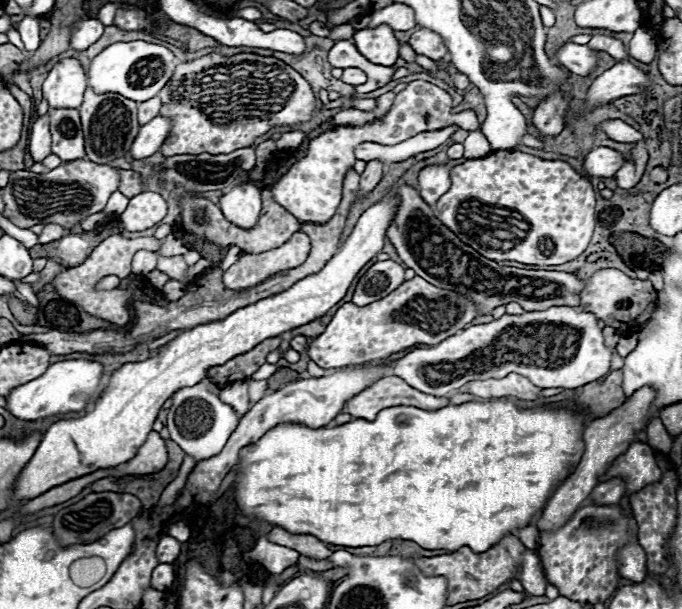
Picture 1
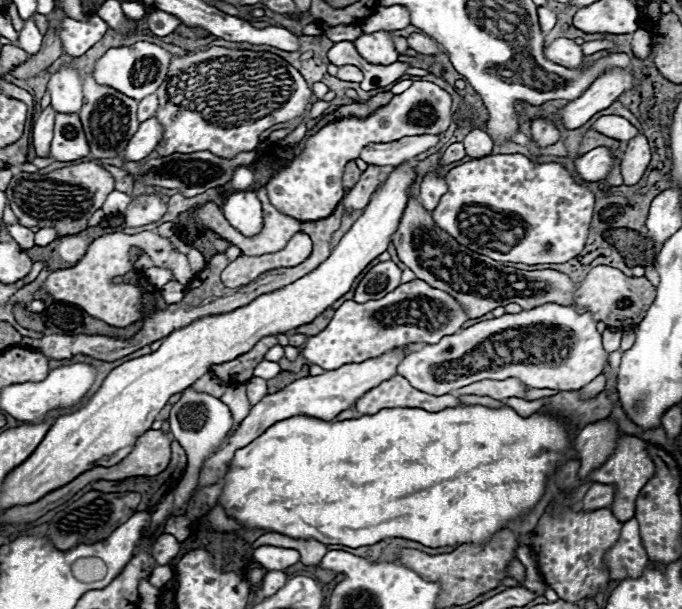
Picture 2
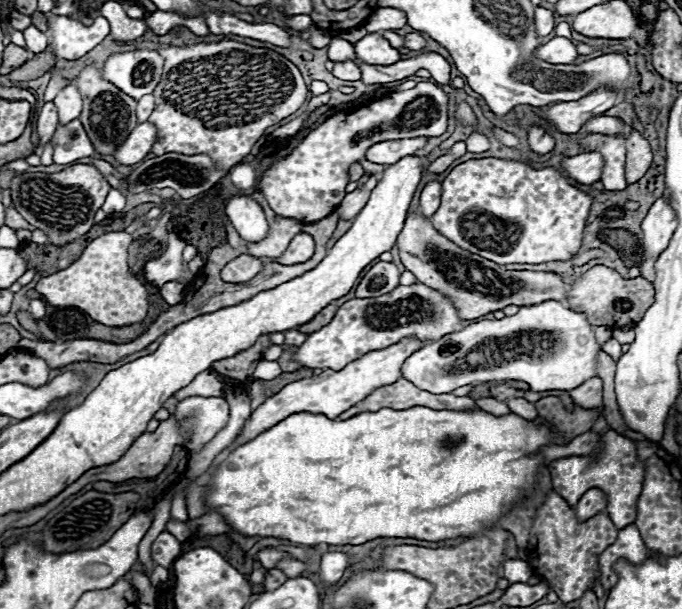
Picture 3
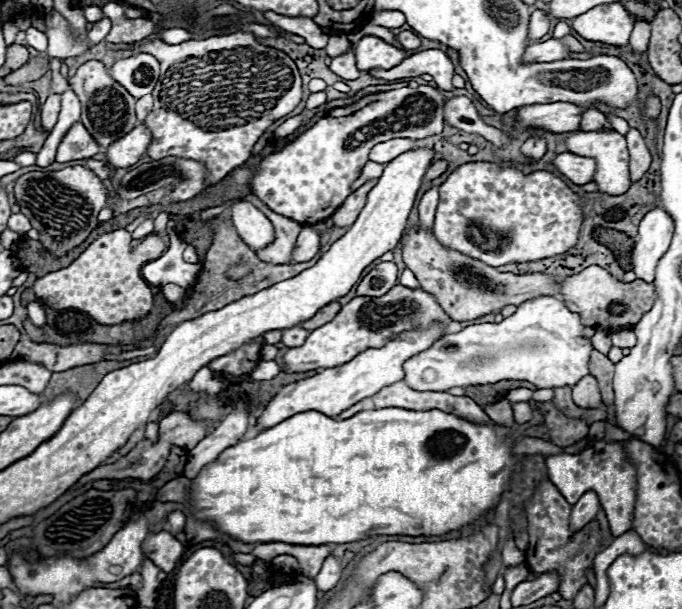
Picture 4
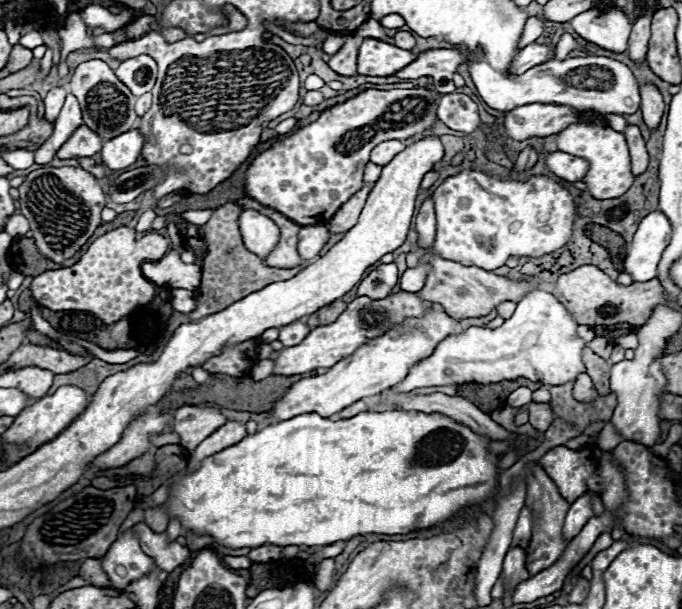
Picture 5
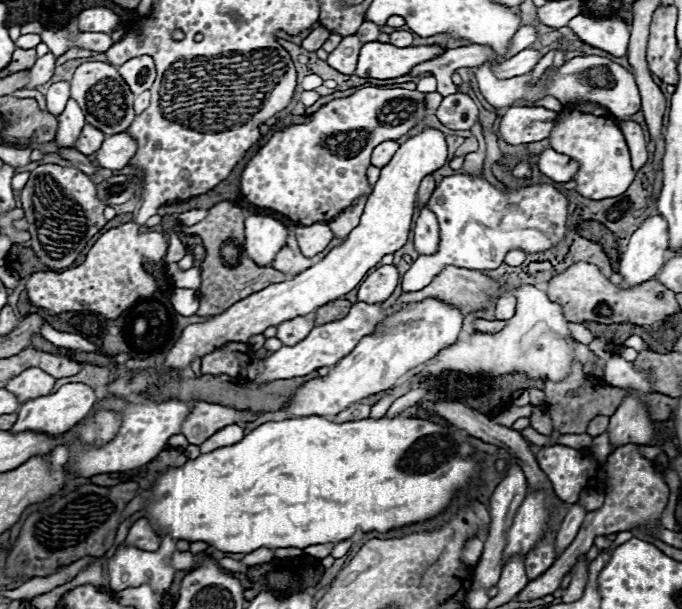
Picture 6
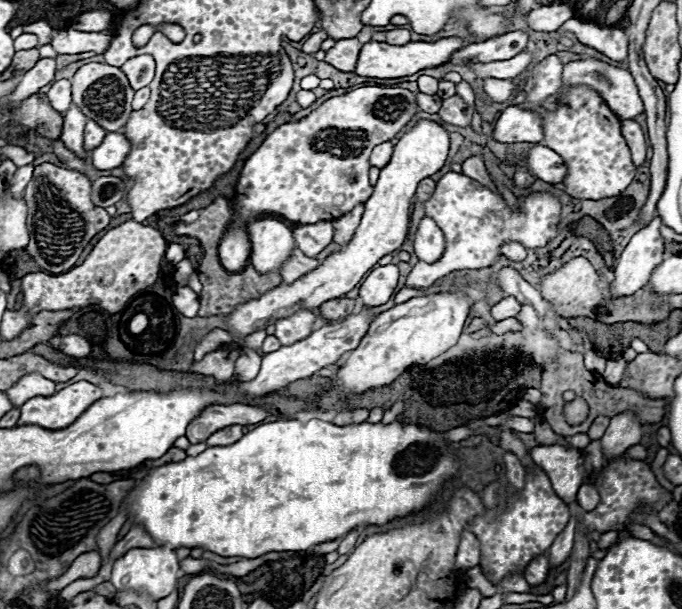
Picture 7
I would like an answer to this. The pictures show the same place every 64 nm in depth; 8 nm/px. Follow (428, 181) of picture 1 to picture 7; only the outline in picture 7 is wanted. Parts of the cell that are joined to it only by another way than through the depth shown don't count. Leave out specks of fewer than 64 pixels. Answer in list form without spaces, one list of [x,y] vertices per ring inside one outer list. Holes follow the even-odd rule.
[[[424,216],[420,220],[420,226],[414,238],[414,250],[416,250],[416,256],[426,262],[438,260],[438,256],[442,256],[444,252],[444,234],[430,216]]]

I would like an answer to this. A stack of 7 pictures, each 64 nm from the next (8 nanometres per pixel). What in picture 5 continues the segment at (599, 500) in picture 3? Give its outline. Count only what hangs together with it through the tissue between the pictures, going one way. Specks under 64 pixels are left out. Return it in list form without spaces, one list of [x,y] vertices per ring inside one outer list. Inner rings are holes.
[[[586,492],[584,496],[580,496],[576,502],[572,502],[568,514],[566,514],[566,522],[564,522],[564,538],[572,540],[582,528],[584,524],[594,516],[592,510],[592,494]]]

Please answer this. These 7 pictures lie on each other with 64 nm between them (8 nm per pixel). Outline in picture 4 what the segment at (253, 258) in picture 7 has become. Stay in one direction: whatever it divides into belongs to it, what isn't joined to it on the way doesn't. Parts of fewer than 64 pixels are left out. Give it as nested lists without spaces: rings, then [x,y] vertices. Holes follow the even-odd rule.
[[[236,200],[230,206],[232,212],[232,224],[238,230],[240,238],[252,248],[264,248],[266,244],[270,244],[270,240],[274,240],[274,228],[270,224],[270,220],[250,202],[244,200]]]

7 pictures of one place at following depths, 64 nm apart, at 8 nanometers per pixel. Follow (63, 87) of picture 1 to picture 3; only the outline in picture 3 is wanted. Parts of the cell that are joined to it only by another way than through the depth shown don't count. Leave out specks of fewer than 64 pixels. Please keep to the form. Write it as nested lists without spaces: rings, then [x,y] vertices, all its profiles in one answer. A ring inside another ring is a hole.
[[[70,80],[54,98],[54,104],[58,108],[60,122],[66,124],[66,120],[74,120],[82,112],[82,98],[78,92],[78,86],[74,80]]]

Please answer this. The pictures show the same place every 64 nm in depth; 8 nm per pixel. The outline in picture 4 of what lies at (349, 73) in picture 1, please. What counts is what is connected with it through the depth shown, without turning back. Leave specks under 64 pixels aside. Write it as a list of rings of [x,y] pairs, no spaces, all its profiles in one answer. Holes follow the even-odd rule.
[[[350,50],[348,54],[344,56],[338,56],[338,58],[332,58],[332,64],[330,64],[330,70],[344,78],[344,80],[356,80],[360,76],[360,70],[356,68],[356,60],[354,60],[354,50]]]

